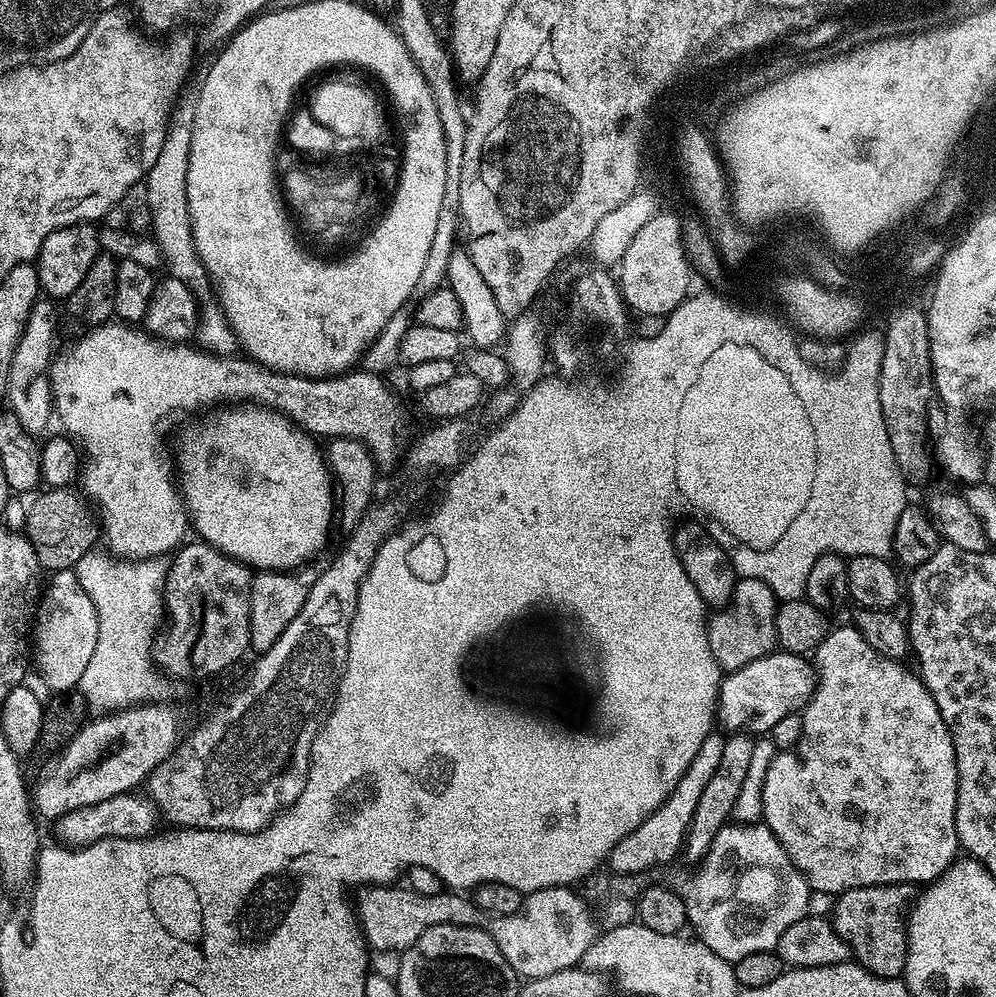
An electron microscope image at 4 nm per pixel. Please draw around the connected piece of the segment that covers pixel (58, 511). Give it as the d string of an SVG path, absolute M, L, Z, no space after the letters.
M48 488L36 501L27 505L28 520L26 535L41 569L53 574L75 569L76 563L93 551L92 542L97 540L98 528L88 517L83 504L68 488Z

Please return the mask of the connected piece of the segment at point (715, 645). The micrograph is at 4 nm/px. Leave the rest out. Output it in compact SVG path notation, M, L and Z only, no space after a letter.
M745 576L737 579L732 599L723 608L713 611L706 620L706 635L710 654L725 673L736 672L742 666L763 656L769 656L777 647L776 609L778 601L763 578Z

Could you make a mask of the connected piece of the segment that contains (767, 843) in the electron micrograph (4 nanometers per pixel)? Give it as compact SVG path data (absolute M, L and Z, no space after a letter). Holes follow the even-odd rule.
M729 822L718 832L718 838L714 838L712 849L700 866L702 867L700 873L692 880L692 889L686 892L686 903L688 924L696 927L695 935L700 943L714 950L718 958L735 962L746 958L746 954L779 949L782 934L786 934L786 930L794 926L796 919L809 915L808 879L794 866L790 854L782 854L782 850L778 850L778 845L780 845L778 838L763 822L755 824ZM754 864L766 864L768 870L778 870L780 876L786 876L786 878L768 878L764 886L766 884L776 886L776 898L779 903L788 904L792 900L793 913L771 913L771 909L766 906L762 910L756 910L754 898L738 894L740 884L746 882L746 874L750 874L750 884L752 884Z

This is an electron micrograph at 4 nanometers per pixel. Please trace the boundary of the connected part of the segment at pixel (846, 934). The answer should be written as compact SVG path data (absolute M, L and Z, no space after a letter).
M875 884L851 888L835 897L836 909L830 913L832 925L847 941L855 959L875 976L903 977L908 958L906 921L917 892L917 885L914 884Z

